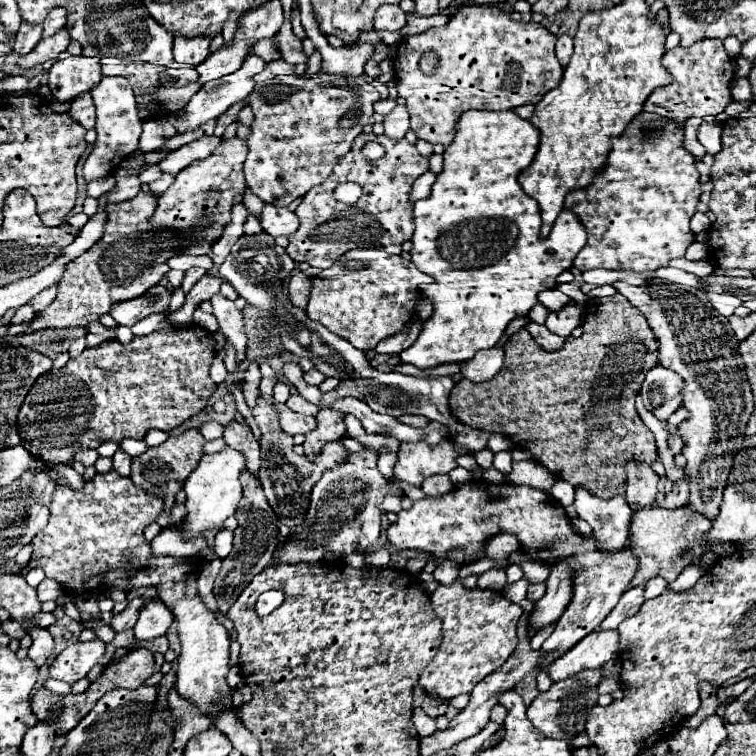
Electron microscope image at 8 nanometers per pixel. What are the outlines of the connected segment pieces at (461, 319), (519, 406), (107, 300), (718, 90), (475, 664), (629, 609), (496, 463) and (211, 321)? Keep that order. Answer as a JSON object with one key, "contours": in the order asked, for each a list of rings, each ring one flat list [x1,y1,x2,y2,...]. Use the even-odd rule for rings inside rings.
{"contours":[[[466,111,456,121,456,137,444,151,444,169,432,185,432,195,414,203,416,231,410,261,422,273,434,277,436,283,424,287,422,295,432,301,434,311,424,321,414,345,400,351,404,363,428,369,440,363,460,363,480,349,494,347,506,325,516,317,528,315,530,307,538,303,540,291,558,287,556,277,572,267,574,257,584,247,584,225,568,209,556,219,556,235,540,237,540,209,518,185,520,171,538,149,538,139,540,131,514,111]],[[616,293,610,301,606,299,604,305,590,303,582,329,584,333,578,339,568,337,556,351,542,349,526,329,516,331,504,345,506,357,502,369,484,383,460,379,450,393,450,409,464,425,488,433,500,433,516,447,528,449,534,461,556,477,568,481,572,487,586,487,588,493,600,499,610,499,612,495,624,495,626,491,624,461,638,459,652,463,656,459,654,435,638,417,634,395,638,393,646,371,658,365,658,343,646,323,646,317,620,293]],[[142,193,136,199,108,205,108,223,104,237,92,245,80,259,72,261,64,277,58,283,56,299,26,327,24,335,38,333,48,327,86,327,88,323,98,321,100,315,108,313,114,303,140,297,150,287,168,273,166,261,176,255,178,247,184,247,186,241,176,239,168,229,152,229,150,217,158,205,158,195]],[[702,39,690,47,674,47,662,57,664,67,674,77,666,87,658,87,644,103,646,113,656,113,676,125,684,125,688,119,704,119,708,115,722,113,732,101,730,85,736,77,734,59,726,53,722,39]],[[462,583,448,587,438,585,430,597,432,611,442,621,442,643,432,663,420,675,420,687,432,697,452,699,462,693,470,693,472,687,488,673,498,669,518,645,518,621,524,609,500,591,470,591]],[[640,583,640,587,630,587,622,593,618,605,612,609,612,613,602,621,602,629,616,629,620,625,620,621,624,621,626,617,634,615,640,605,644,603,644,585]],[[510,450,496,453,493,459,493,466,503,474,508,474,512,469,512,456]],[[197,306,193,312,193,322,206,328,211,333,214,333,219,329,216,318,213,315,204,312,200,306]]]}

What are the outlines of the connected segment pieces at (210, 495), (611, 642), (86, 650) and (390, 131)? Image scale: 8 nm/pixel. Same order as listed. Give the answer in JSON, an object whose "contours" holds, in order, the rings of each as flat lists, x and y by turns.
{"contours":[[[230,447,220,451,220,453,202,455,196,471,192,471,192,475,184,483,186,515,176,525,176,531,184,539,204,537,204,531,222,525,226,521,226,517,234,515,236,505,238,505,238,501,242,497,242,487,240,487,240,481,238,481,238,475,240,475,242,469,246,469,244,455,240,451,230,449]],[[596,629,586,635,572,651,564,653,560,659,552,661,546,669,552,681,568,679,584,669,600,669,606,661,618,655,618,633]],[[100,639,88,643,72,643,50,665,50,677,66,683,76,683,78,679,84,679,96,663,100,663,104,653,106,643]],[[396,105,396,107,392,109,392,113,388,113,388,115,384,117,382,123,384,123,384,129,386,129,384,133,386,133,388,137,392,137,392,139,404,137,406,131,410,129,406,107,404,107,404,105]]]}

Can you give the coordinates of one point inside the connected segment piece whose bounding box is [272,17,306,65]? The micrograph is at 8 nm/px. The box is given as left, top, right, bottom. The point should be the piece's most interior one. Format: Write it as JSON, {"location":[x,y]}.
{"location":[289,46]}

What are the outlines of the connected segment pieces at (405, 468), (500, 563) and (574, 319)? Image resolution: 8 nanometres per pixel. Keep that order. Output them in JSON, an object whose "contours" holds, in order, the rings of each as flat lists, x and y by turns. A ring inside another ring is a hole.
{"contours":[[[444,439,434,447,428,447,426,443,402,443,394,477,410,485,422,485,422,481,430,475,452,471,456,467,456,457,458,453,450,439]],[[500,533,486,543,486,557,494,561,494,569,506,569,510,553,518,551,518,539,510,533]],[[570,303,570,305,566,305,566,307,560,309,560,311,548,313,548,319,546,319,544,325,546,325,552,333,556,333,556,335,568,337,568,335,572,333,572,329,578,327,580,323,582,323,582,307]]]}

